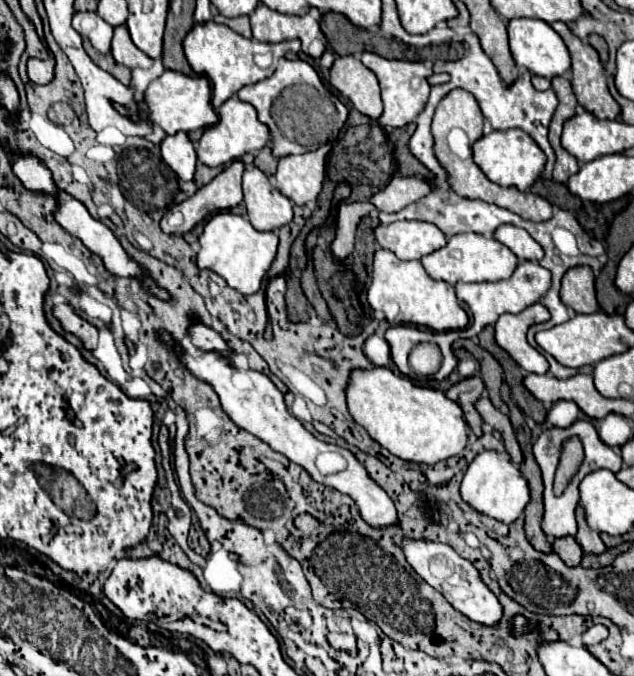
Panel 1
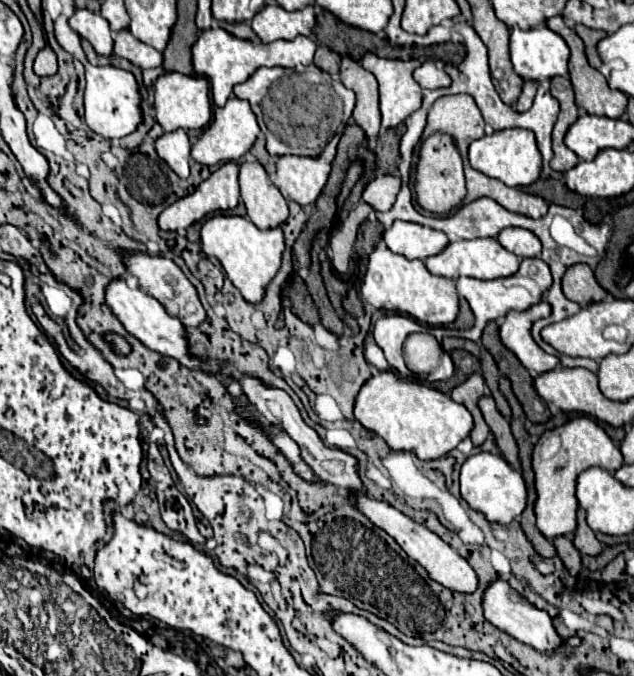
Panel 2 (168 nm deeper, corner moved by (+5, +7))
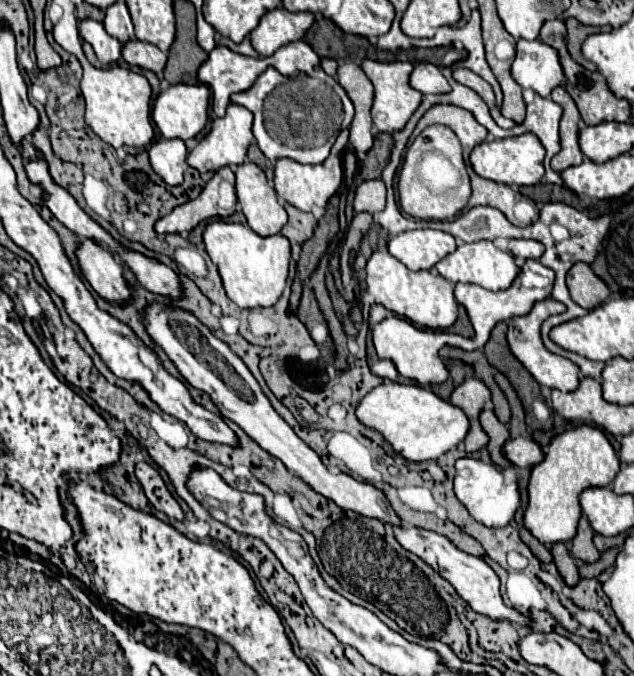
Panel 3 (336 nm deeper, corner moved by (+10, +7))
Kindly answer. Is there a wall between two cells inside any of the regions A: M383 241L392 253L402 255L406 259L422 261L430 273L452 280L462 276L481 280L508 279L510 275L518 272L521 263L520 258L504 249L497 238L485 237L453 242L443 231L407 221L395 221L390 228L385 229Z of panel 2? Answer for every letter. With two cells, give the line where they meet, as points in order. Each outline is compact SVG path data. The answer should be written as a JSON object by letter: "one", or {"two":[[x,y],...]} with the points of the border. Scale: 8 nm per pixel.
{"A":{"two":[[451,240],[440,252],[428,256],[422,261]]}}

